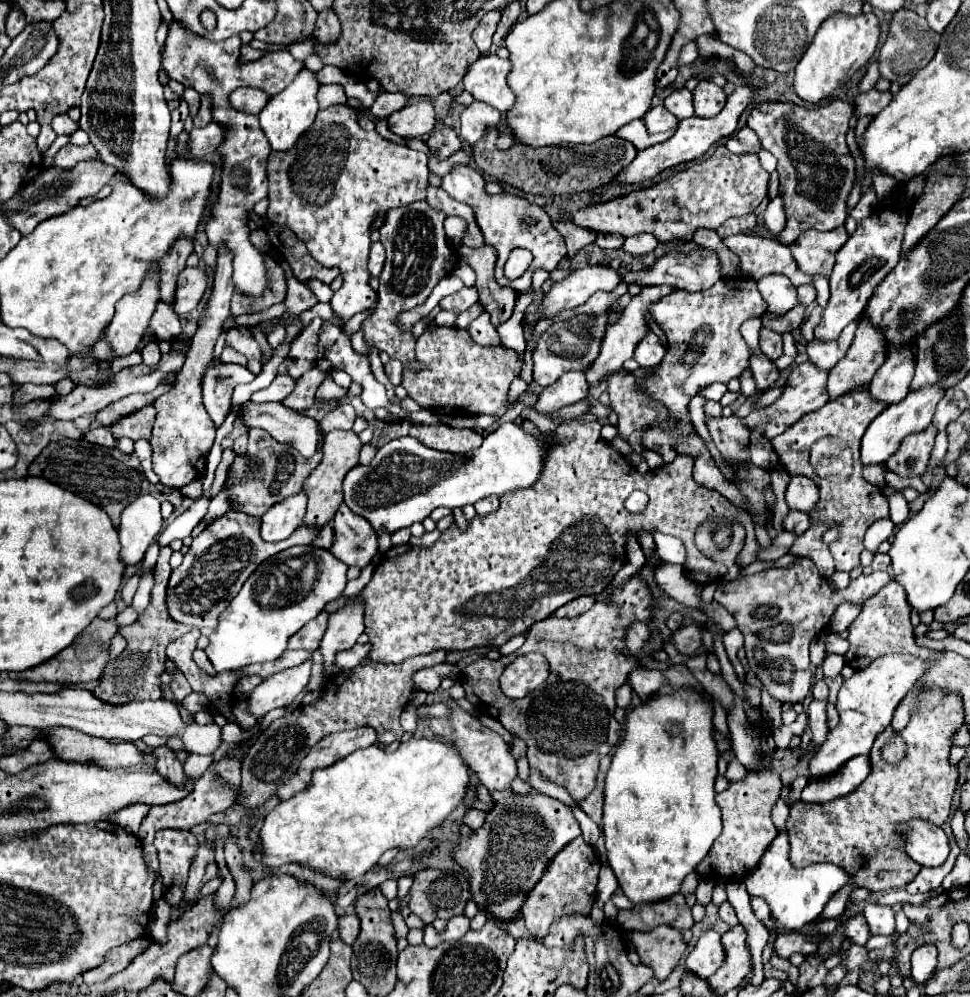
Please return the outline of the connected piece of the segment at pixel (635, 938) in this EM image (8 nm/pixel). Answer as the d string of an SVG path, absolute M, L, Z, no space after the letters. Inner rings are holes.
M667 925L655 927L649 933L633 931L631 943L639 953L639 957L643 959L643 963L655 971L655 977L659 981L665 981L669 977L669 973L677 967L687 947L681 933ZM645 959L651 959L651 961L645 961Z

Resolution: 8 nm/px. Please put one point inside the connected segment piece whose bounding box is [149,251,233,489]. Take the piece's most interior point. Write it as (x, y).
(183, 434)

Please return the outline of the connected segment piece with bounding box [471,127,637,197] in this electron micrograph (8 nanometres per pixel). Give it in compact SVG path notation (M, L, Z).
M491 127L487 137L483 137L479 143L475 143L475 147L471 147L477 167L483 173L497 177L499 181L511 187L547 197L593 191L599 185L609 183L637 155L637 149L631 141L619 139L615 135L603 137L591 145L551 145L535 149L535 147L523 147L523 143L515 143L507 151L497 149L498 136L497 129Z

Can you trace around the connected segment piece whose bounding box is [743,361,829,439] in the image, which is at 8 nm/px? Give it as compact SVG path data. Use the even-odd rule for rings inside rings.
M807 361L807 363L801 363L801 365L797 365L793 371L791 371L791 375L789 375L789 379L787 379L787 387L785 387L785 391L783 391L783 395L773 403L773 405L769 405L769 407L765 407L765 409L761 409L761 411L753 411L753 413L749 413L745 419L743 419L743 423L753 431L757 425L761 425L763 429L763 435L767 437L767 439L773 439L775 435L779 435L779 433L783 433L789 425L793 425L795 421L799 421L805 413L811 413L811 411L817 411L817 409L821 409L829 399L827 399L827 371L819 371L819 367L815 367L811 361Z

